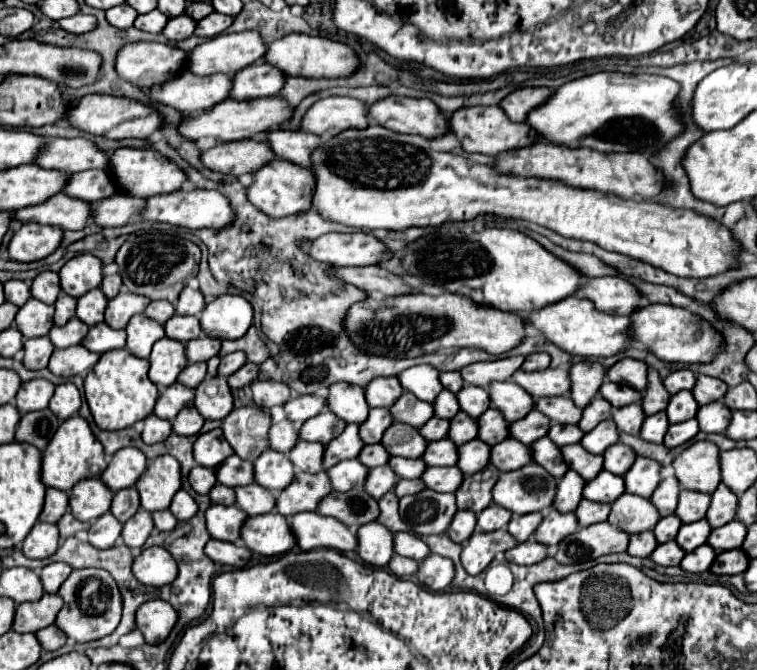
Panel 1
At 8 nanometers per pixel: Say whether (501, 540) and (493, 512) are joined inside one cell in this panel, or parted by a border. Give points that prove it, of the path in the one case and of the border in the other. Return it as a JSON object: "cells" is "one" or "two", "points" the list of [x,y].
{"cells":"two","points":[[475,530],[478,530],[479,532],[492,532],[503,528],[507,528]]}

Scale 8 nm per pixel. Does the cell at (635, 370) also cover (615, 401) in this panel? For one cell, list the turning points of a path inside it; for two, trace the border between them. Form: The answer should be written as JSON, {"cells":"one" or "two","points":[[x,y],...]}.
{"cells":"two","points":[[606,380],[613,381],[614,383],[623,383],[626,385],[630,385],[630,387],[633,387],[634,389],[637,389],[638,391],[642,392]]}

